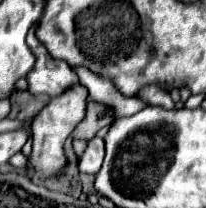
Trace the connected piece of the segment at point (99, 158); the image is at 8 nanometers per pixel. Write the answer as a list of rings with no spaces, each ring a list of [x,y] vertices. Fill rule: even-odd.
[[[93,137],[87,143],[87,149],[81,155],[81,159],[79,159],[79,171],[95,175],[99,171],[101,163],[103,163],[103,155],[105,155],[105,143],[103,143],[103,139],[101,137]]]

